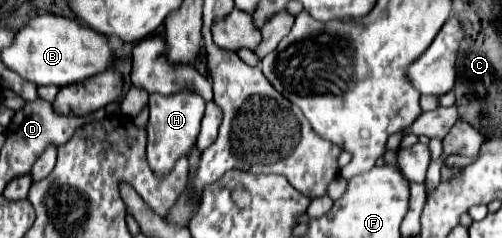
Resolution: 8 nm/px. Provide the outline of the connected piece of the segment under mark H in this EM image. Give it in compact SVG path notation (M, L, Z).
M184 89L182 93L172 95L150 95L150 121L148 121L148 163L158 175L166 175L176 159L188 157L192 145L196 143L196 137L200 133L200 121L204 117L204 105L206 101L198 93L190 93L190 89Z

